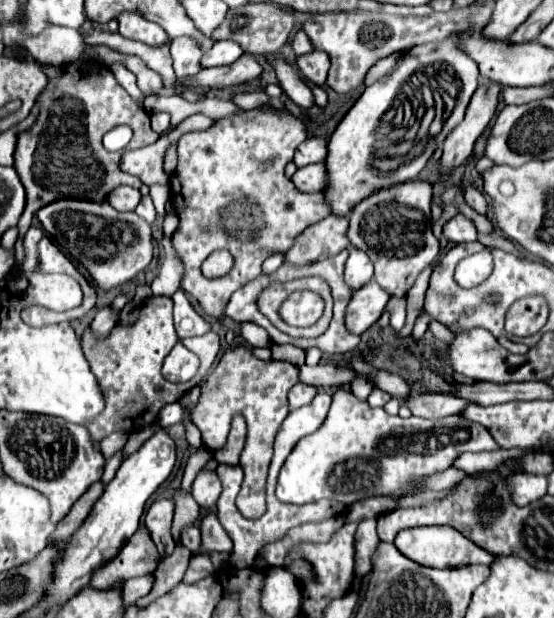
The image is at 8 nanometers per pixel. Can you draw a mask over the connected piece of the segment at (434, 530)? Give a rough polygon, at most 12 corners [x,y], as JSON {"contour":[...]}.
{"contour":[[412,527],[394,545],[428,567],[492,565],[452,527]]}

